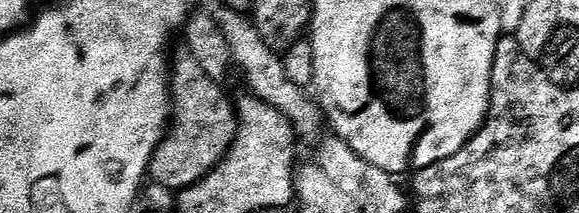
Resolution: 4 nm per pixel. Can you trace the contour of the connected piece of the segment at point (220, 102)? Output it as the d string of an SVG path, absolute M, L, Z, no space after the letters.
M181 51L181 56L171 61L170 64L170 91L172 93L172 110L168 131L160 145L152 152L152 161L148 163L148 176L151 183L161 184L163 188L169 188L173 194L179 194L185 188L202 182L202 178L209 176L219 164L224 161L224 155L232 146L232 140L236 137L238 112L234 107L234 100L223 92L221 81L210 78L202 66L198 66L198 58L194 58L188 51Z

